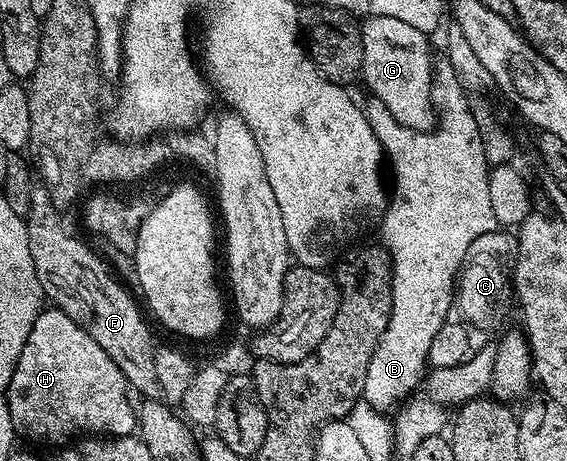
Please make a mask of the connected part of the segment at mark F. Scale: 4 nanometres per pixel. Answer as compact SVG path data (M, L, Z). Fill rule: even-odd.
M35 185L32 189L32 209L24 217L28 233L28 249L32 253L32 265L36 265L36 277L42 286L42 294L50 299L57 310L62 311L76 325L85 327L86 332L116 361L124 373L127 384L139 396L147 399L159 398L156 381L156 343L150 340L146 328L147 316L143 308L134 304L134 299L106 272L98 255L86 243L66 232L59 208L52 205L45 186ZM142 311L143 315L142 316ZM138 390L138 391L137 391Z

